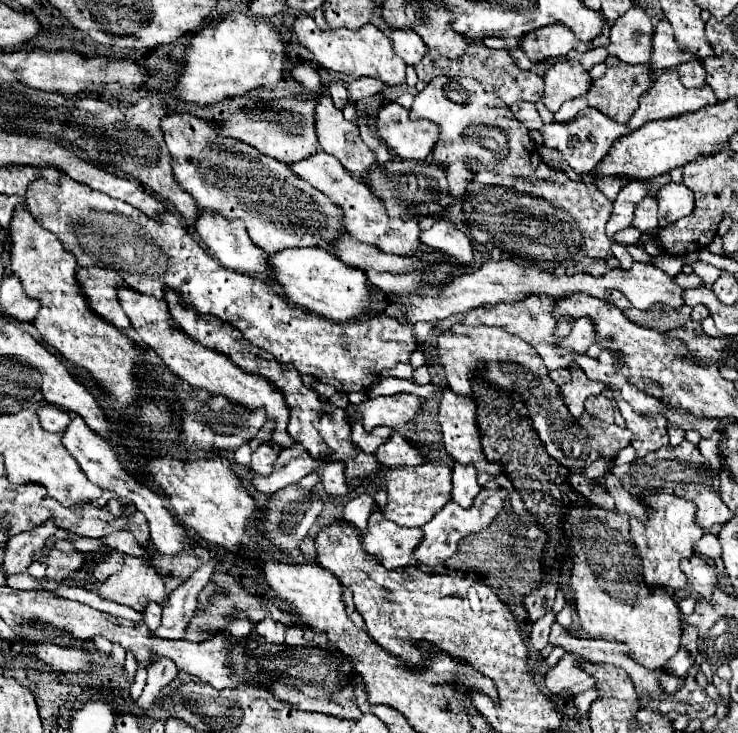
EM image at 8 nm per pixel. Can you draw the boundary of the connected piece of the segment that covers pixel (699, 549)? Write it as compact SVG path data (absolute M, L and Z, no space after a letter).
M705 534L699 542L695 542L695 554L705 556L705 558L719 558L721 556L719 538L713 534Z

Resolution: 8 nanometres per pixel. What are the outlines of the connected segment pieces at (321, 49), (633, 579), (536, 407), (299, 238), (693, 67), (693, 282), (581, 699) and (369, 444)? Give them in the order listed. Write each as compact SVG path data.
M303 14L293 22L293 32L297 34L299 44L305 46L315 56L315 60L321 68L335 70L335 72L341 72L347 76L357 76L357 78L361 78L361 76L379 78L391 86L399 86L405 82L407 64L403 62L403 58L395 56L395 52L391 50L391 40L387 38L387 34L373 24L367 24L357 32L347 30L347 28L321 30L315 24L311 14Z
M577 506L571 508L563 518L563 532L567 536L567 550L573 562L567 586L571 588L571 600L575 604L581 628L591 638L617 640L633 648L635 660L649 668L659 670L679 648L681 634L681 612L675 600L661 586L647 586L643 580L641 556L629 536L629 516L623 512L609 512L597 506Z
M545 396L543 400L531 398L525 400L525 406L549 456L567 466L569 472L581 472L599 458L613 458L621 448L625 448L631 442L631 430L619 428L617 424L601 422L587 412L583 412L583 416L575 420L561 400L551 400L549 396Z
M179 112L179 114L163 116L161 132L167 150L173 158L171 162L173 176L183 186L183 190L195 198L199 208L215 210L225 218L243 220L247 224L249 238L267 254L273 254L275 250L283 250L283 248L305 248L305 246L323 248L327 242L331 242L331 238L335 238L335 232L337 234L345 232L343 218L339 216L339 208L331 206L331 200L325 194L319 194L319 190L311 188L309 182L301 182L301 178L295 178L295 174L291 174L291 168L287 164L261 154L249 144L215 134L215 128L205 120L197 118L195 114Z
M699 60L679 64L677 72L679 72L679 78L681 78L683 86L687 86L687 88L699 88L699 86L705 84L705 70L703 70Z
M679 274L679 276L675 276L675 280L681 284L681 286L685 286L685 290L687 288L699 288L699 286L705 286L703 284L703 280L699 280L695 274Z
M593 688L587 690L587 694L579 694L579 696L575 696L575 700L573 700L575 708L579 708L579 712L587 714L587 710L589 710L589 706L591 706L591 702L593 702L593 696L595 696Z
M359 422L351 424L351 438L353 442L365 452L365 454L375 454L375 450L393 434L393 428L389 430L387 426L375 428L373 432L367 432L363 426L359 426Z

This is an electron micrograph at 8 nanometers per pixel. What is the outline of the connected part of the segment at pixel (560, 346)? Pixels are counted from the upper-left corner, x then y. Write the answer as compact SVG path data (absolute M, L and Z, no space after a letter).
M579 318L579 322L573 324L571 334L563 340L557 340L555 348L557 354L567 354L567 352L583 354L591 344L595 344L595 328L591 326L591 320Z

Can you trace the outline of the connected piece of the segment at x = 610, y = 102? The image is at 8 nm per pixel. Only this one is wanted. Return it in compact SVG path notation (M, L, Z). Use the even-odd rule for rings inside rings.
M607 56L607 74L599 80L593 82L591 90L579 98L573 98L569 102L565 102L561 106L559 112L555 112L555 122L569 122L571 118L575 118L579 114L579 110L591 106L597 108L601 114L609 116L611 120L619 122L619 124L627 124L631 114L639 108L639 98L653 86L653 72L651 66L633 66L633 64L625 64L619 58Z

